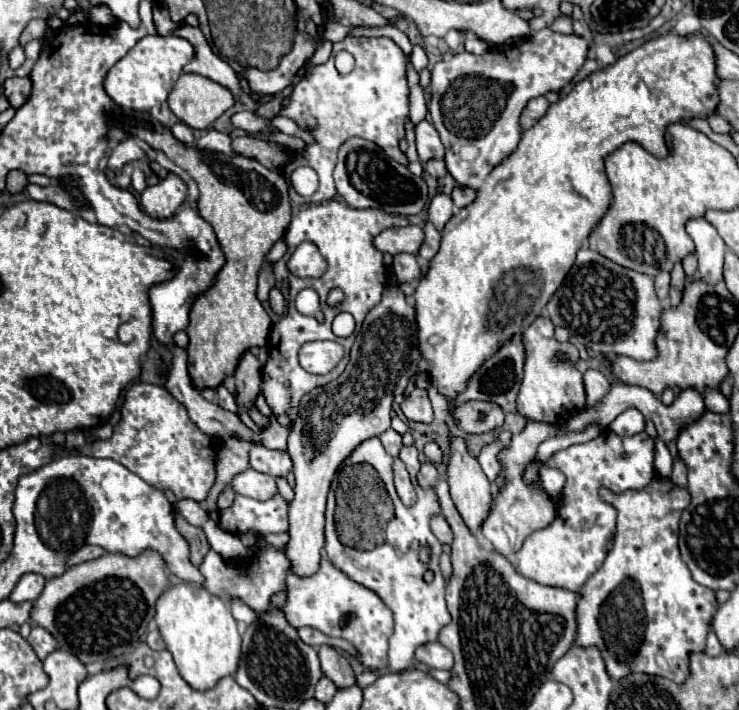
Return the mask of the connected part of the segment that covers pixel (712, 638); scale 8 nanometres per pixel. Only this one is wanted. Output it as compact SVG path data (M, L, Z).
M709 632L709 636L707 636L707 646L705 646L705 654L707 654L707 656L719 656L721 652L723 652L721 642L717 640L717 636L715 636L713 632Z

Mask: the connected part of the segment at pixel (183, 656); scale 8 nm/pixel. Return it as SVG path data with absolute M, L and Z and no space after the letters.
M177 584L165 590L157 600L155 622L173 654L183 680L195 690L209 690L223 676L237 670L241 656L241 636L227 602L199 584Z

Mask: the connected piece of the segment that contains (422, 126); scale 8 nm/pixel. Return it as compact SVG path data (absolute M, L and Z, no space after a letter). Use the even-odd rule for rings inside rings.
M427 120L419 122L415 126L415 134L417 134L417 152L419 152L419 160L425 164L431 158L443 158L445 150L443 144L439 140L439 132L435 130L435 126Z

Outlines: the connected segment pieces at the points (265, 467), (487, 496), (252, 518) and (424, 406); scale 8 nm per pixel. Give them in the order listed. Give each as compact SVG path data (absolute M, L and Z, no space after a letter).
M253 444L249 452L249 466L271 476L285 476L291 470L291 458L285 450L271 450L263 444Z
M451 434L451 456L447 464L447 476L449 476L449 486L451 486L451 498L461 518L471 528L471 532L477 532L483 518L487 518L487 510L491 508L491 502L493 502L493 492L491 492L491 482L481 470L477 458L469 454L469 448L459 434Z
M279 492L263 502L237 494L235 502L219 512L219 526L231 534L281 534L287 532L287 506Z
M415 388L403 402L401 402L401 410L407 416L407 420L413 422L433 422L433 408L431 402L427 398L427 390Z

